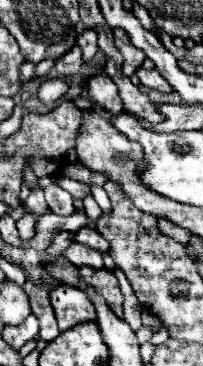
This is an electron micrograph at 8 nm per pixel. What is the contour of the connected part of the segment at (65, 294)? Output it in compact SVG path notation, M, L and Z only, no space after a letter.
M57 284L51 290L51 304L55 308L59 330L73 328L79 322L95 320L95 308L91 300L85 296L85 292L73 286Z

